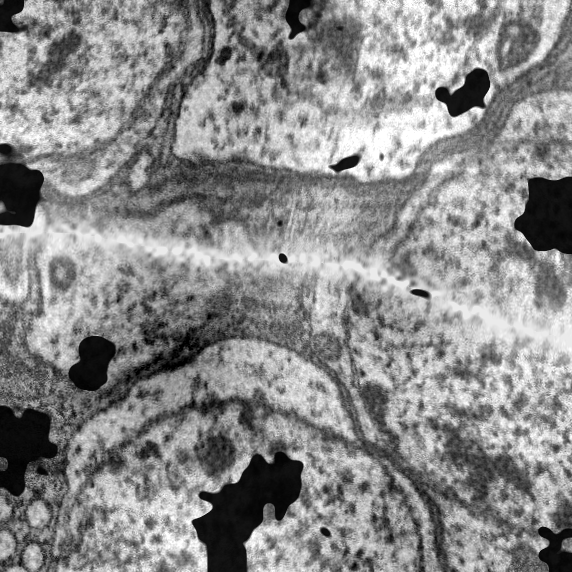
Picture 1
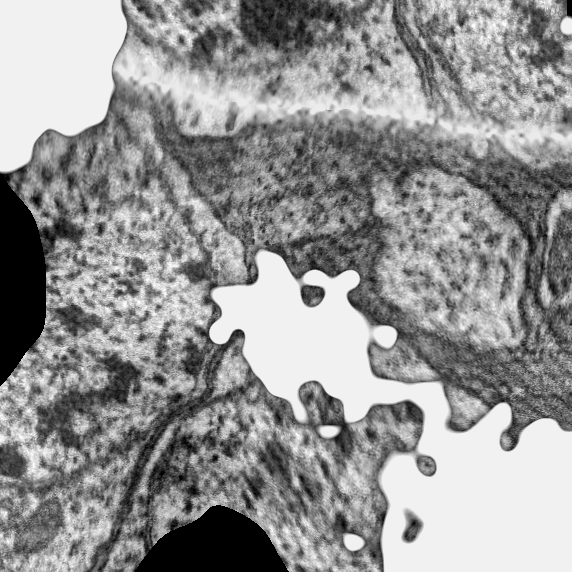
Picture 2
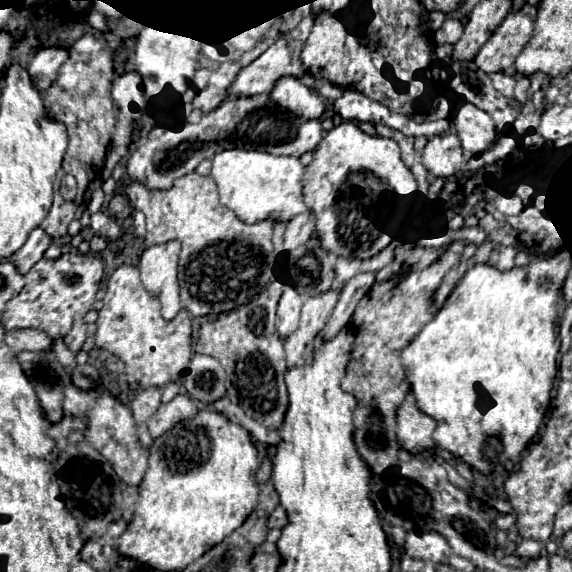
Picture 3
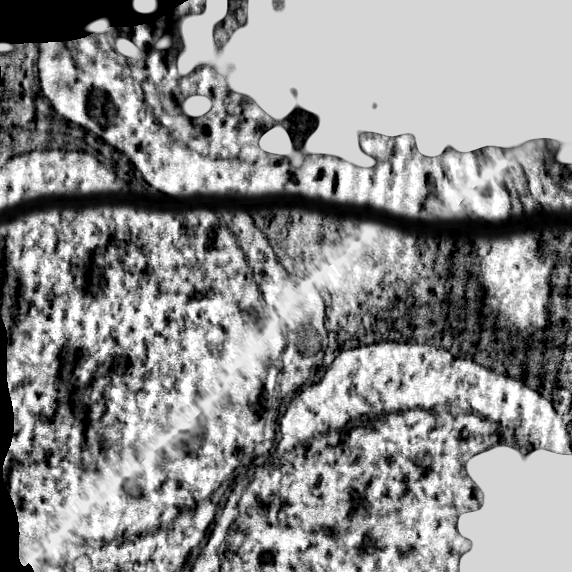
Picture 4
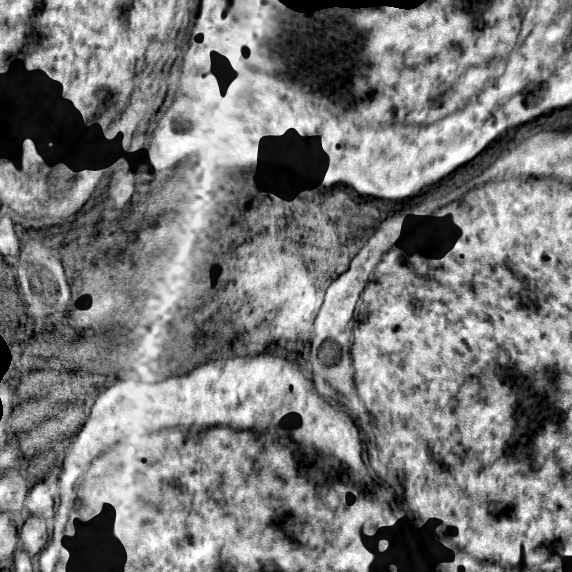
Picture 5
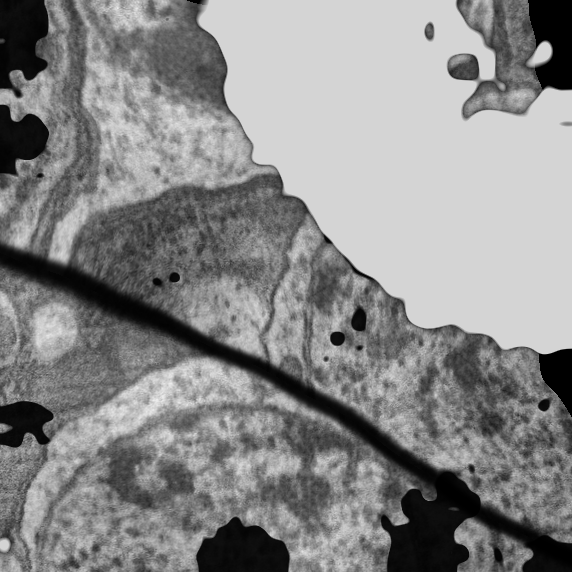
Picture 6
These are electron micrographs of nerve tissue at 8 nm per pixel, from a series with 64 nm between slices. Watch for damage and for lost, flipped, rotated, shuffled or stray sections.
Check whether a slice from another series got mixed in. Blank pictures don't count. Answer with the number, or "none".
3

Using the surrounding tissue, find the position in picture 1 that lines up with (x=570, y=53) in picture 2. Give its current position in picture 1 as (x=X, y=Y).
(x=25, y=80)

